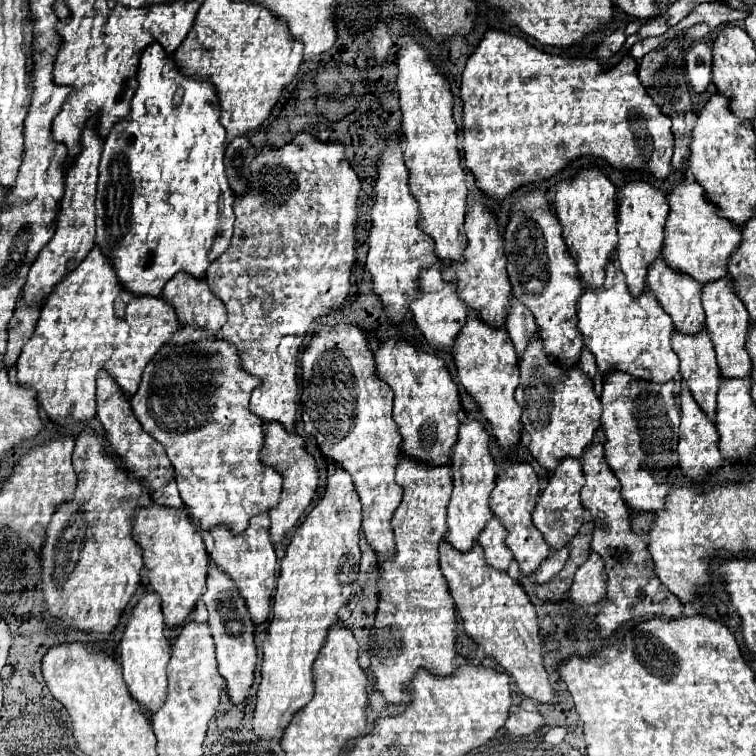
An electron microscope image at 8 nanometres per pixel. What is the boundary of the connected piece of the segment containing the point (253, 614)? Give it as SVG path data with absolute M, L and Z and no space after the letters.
M256 514L250 520L248 528L240 534L230 532L228 526L216 526L210 530L210 536L214 540L214 550L212 550L210 558L214 560L214 564L224 568L230 574L230 578L236 582L240 594L246 600L250 618L256 624L264 622L270 614L270 596L272 596L274 584L276 584L276 554L274 554L274 546L270 540L268 514Z

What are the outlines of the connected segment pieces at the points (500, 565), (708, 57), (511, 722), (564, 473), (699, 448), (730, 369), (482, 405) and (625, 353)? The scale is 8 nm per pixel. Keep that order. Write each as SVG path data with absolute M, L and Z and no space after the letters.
M492 516L486 522L484 530L480 532L478 542L484 548L486 562L498 570L508 570L512 560L512 552L504 540L506 540L506 528L496 520L496 516Z
M694 42L686 52L686 68L688 68L688 82L696 92L704 92L710 84L710 66L712 66L712 52L708 42Z
M512 704L504 728L514 736L528 736L528 734L534 734L544 724L546 720L538 712L530 712L530 710L524 710L520 704Z
M565 458L561 460L554 470L554 474L548 478L548 486L540 494L538 504L532 512L534 526L542 532L544 540L556 550L566 546L572 540L572 536L578 532L582 522L586 522L586 510L582 508L582 502L580 502L582 484L584 484L584 474L580 459Z
M682 380L682 392L680 392L680 412L682 412L682 424L680 424L680 442L678 442L678 456L680 456L680 468L684 474L696 478L706 476L710 470L716 470L724 464L724 458L718 450L718 430L716 424L702 412L698 402L694 402L686 380Z
M730 276L712 280L708 284L704 284L702 288L702 304L704 304L704 312L706 312L706 328L710 332L710 340L714 344L716 350L716 360L720 366L720 372L724 376L730 378L744 378L750 376L750 358L748 352L744 350L746 344L746 328L750 322L748 310L742 304L742 300L736 296L734 292L734 282Z
M470 310L466 324L456 336L454 342L454 362L458 370L458 378L468 394L474 396L478 408L482 410L484 418L492 426L492 434L496 436L498 444L504 452L510 452L510 448L520 440L520 408L514 400L514 390L518 386L518 354L514 350L514 344L510 342L510 336L504 328L494 328L480 320L478 312Z
M614 260L606 264L604 284L600 288L586 288L582 292L578 300L578 320L580 320L578 328L584 336L584 344L596 356L596 364L602 374L608 374L610 370L622 370L632 374L634 378L650 378L654 382L668 382L678 374L678 356L670 346L670 336L674 330L670 316L662 310L662 306L658 306L658 300L654 298L654 292L650 288L644 288L640 296L632 296Z

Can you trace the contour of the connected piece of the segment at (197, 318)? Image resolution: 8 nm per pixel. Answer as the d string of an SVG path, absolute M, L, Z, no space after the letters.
M178 272L162 290L162 296L174 306L182 324L198 324L210 332L218 332L226 322L226 308L212 292L206 278Z

